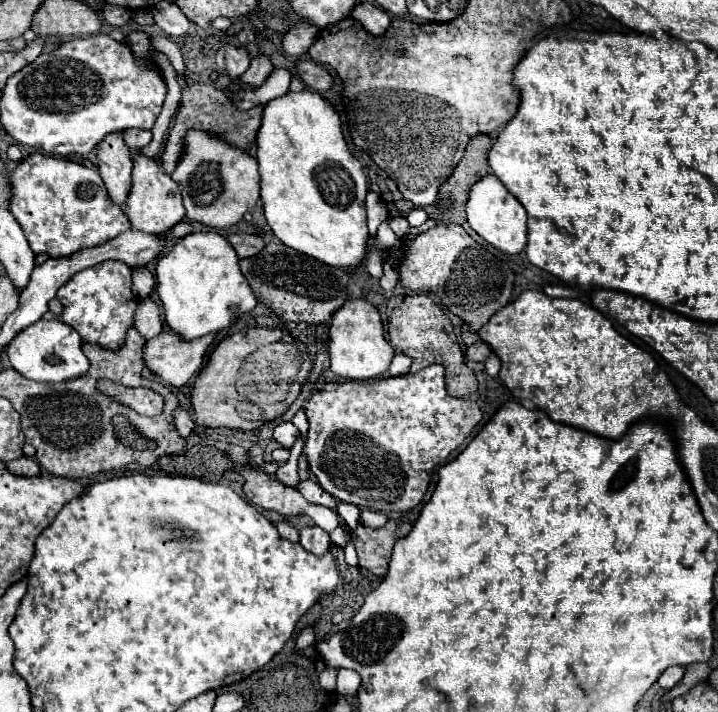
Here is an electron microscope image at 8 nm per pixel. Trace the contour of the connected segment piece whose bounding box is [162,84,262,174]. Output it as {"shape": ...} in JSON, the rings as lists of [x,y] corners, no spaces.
{"shape":[[[184,84],[182,86],[182,98],[180,98],[180,108],[176,112],[176,120],[174,126],[168,134],[166,146],[164,146],[164,154],[162,154],[162,168],[166,174],[172,174],[172,170],[176,168],[176,162],[182,154],[182,138],[186,134],[186,130],[190,128],[198,128],[198,130],[206,130],[206,132],[214,132],[222,138],[226,138],[228,142],[232,142],[238,148],[250,150],[250,146],[256,140],[256,132],[260,128],[260,118],[262,118],[262,106],[254,106],[246,112],[238,112],[238,108],[232,108],[230,102],[230,94],[218,90],[214,84]]]}

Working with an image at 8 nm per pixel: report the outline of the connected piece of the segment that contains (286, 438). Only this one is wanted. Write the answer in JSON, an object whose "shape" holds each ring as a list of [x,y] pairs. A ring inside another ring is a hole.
{"shape":[[[280,422],[274,428],[274,440],[284,448],[292,448],[292,444],[296,442],[298,436],[300,436],[300,432],[292,422]]]}

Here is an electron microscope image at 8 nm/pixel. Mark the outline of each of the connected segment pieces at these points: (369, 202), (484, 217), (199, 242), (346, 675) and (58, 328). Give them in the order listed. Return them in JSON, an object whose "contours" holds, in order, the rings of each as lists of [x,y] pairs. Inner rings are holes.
{"contours":[[[[368,192],[366,196],[366,212],[368,212],[368,230],[374,234],[380,226],[380,222],[388,220],[388,208],[379,194]]],[[[484,176],[470,190],[466,214],[472,230],[482,236],[488,244],[498,248],[504,254],[520,254],[528,244],[528,228],[526,228],[526,210],[522,204],[504,188],[504,184],[494,176]]],[[[194,232],[180,238],[166,256],[160,258],[156,266],[156,292],[166,312],[166,322],[172,330],[182,334],[184,338],[198,338],[208,332],[220,332],[230,326],[238,310],[254,310],[258,304],[248,280],[240,272],[238,254],[230,246],[230,242],[218,232]]],[[[338,670],[338,692],[342,696],[356,696],[360,686],[360,676],[354,670]]],[[[36,320],[32,326],[24,328],[10,340],[6,346],[6,356],[14,370],[18,370],[22,376],[36,380],[36,382],[64,382],[78,376],[84,376],[90,368],[88,358],[82,352],[82,338],[80,334],[70,328],[62,320]]]]}

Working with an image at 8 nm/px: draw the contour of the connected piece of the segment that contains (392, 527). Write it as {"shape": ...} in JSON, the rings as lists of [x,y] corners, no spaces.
{"shape":[[[388,520],[382,528],[368,528],[358,524],[354,534],[354,544],[360,560],[360,568],[370,570],[376,576],[384,576],[388,572],[388,562],[392,554],[392,546],[398,538],[410,532],[410,522],[404,520]]]}

